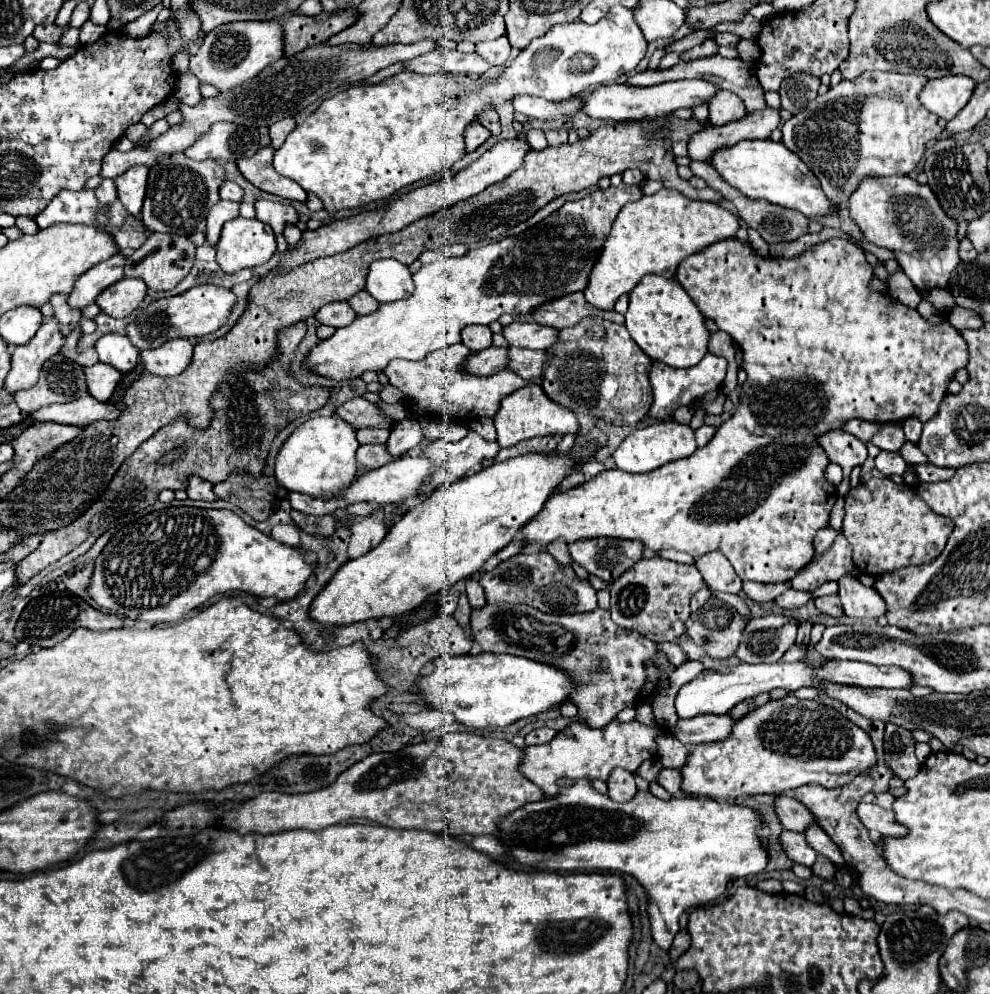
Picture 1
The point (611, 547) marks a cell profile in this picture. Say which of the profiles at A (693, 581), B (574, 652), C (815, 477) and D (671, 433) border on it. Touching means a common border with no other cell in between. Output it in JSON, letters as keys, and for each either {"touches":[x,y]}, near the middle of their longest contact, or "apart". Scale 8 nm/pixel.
{"A":{"touches":[626,570]},"B":"apart","C":{"touches":[609,537]},"D":"apart"}

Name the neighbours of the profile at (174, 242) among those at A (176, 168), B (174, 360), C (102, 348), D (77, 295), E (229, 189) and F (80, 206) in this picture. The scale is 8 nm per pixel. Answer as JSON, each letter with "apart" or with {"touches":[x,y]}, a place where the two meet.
{"A":{"touches":[169,233]},"B":"apart","C":"apart","D":{"touches":[123,265]},"E":"apart","F":"apart"}

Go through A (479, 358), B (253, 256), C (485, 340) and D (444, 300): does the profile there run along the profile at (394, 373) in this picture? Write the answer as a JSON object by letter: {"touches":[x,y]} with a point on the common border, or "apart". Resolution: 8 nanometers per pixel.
{"A":{"touches":[476,374]},"B":"apart","C":{"touches":[466,346]},"D":{"touches":[422,358]}}

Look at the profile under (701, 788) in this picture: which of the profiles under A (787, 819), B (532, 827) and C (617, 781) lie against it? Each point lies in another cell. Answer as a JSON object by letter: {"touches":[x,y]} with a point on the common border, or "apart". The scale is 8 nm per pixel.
{"A":{"touches":[783,791]},"B":{"touches":[708,797]},"C":"apart"}

